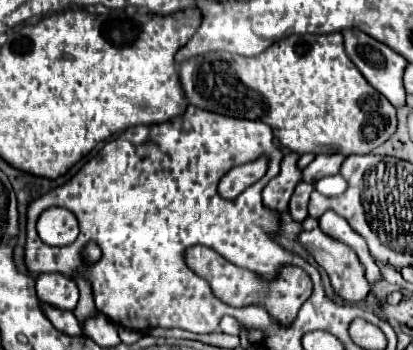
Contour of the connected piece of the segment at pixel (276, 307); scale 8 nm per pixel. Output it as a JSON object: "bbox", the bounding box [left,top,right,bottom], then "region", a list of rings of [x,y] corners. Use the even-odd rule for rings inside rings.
{"bbox":[186,247,313,325],"region":[[[190,247],[186,251],[186,263],[200,275],[204,277],[212,291],[228,305],[241,307],[245,305],[258,304],[266,308],[266,311],[280,321],[282,325],[288,325],[290,319],[294,319],[298,315],[298,311],[303,303],[311,296],[313,284],[306,272],[297,266],[284,265],[278,272],[275,279],[271,281],[262,280],[257,274],[236,267],[232,263],[228,263],[226,259],[218,257],[216,251],[208,249],[208,247]]]}

